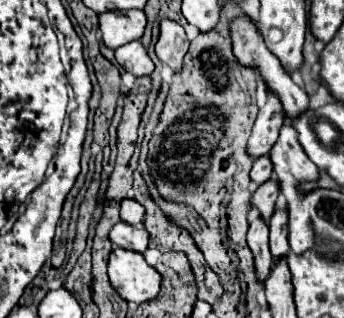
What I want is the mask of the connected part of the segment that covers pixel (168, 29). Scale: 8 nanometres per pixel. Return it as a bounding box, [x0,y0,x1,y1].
[155,20,189,72]

